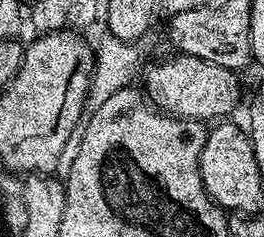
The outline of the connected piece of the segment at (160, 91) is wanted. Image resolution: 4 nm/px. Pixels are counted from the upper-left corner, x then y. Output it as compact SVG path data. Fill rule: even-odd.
M183 54L172 56L170 60L160 60L143 69L142 91L152 107L182 120L216 122L231 117L228 115L240 104L240 80L236 77L239 75L231 68L214 66L214 62L206 62L202 58Z

